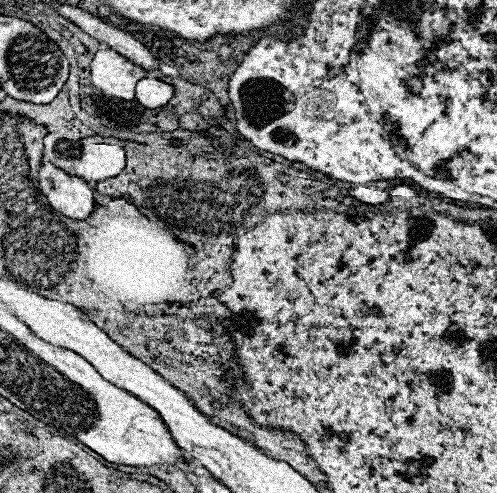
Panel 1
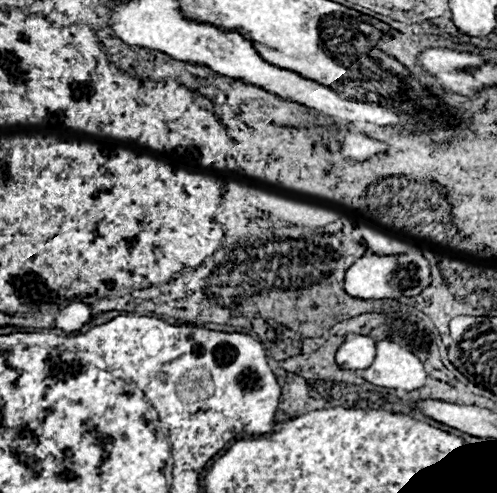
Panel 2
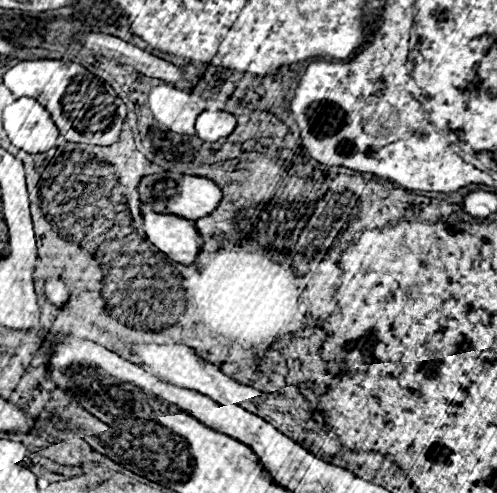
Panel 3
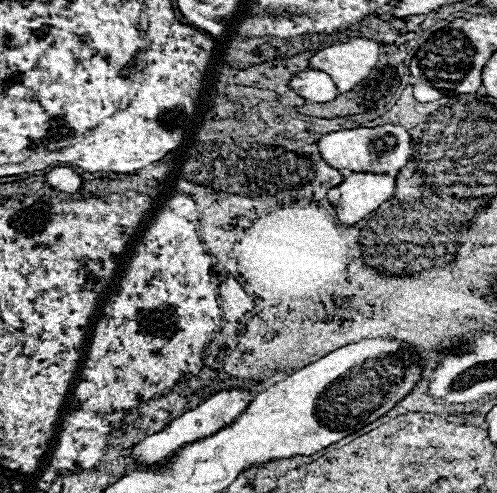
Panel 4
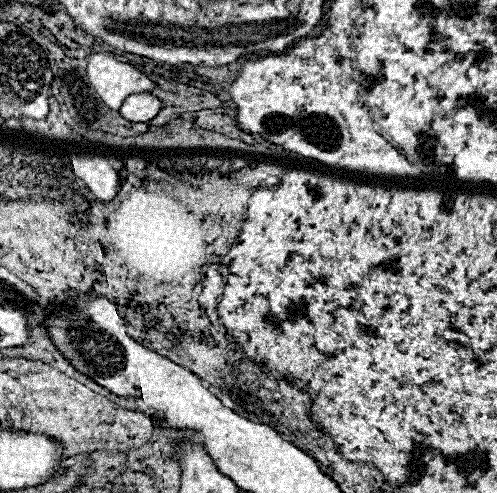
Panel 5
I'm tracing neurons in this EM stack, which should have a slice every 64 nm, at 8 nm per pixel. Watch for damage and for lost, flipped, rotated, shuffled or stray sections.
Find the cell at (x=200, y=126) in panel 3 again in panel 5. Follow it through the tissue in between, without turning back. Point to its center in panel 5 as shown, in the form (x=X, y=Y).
(x=142, y=108)

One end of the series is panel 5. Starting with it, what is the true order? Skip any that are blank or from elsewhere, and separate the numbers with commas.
5, 4, 2, 3, 1

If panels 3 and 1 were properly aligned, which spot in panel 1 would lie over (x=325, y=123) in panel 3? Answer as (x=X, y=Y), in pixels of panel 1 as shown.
(x=266, y=104)

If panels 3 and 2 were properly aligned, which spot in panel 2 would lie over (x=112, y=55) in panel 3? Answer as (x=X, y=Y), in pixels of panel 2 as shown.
(x=470, y=413)

